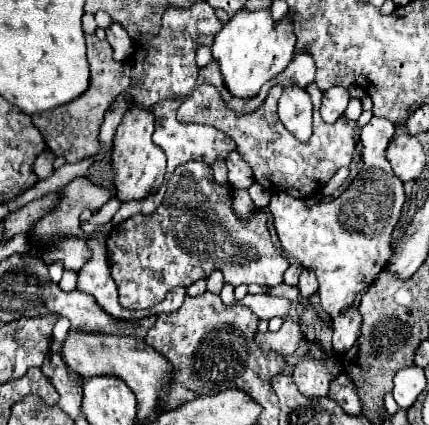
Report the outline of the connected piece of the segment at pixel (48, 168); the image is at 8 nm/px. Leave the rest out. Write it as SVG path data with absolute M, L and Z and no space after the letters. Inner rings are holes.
M44 150L38 158L36 158L36 162L34 162L34 174L38 176L38 178L48 178L50 174L52 174L52 162L54 162L54 154L50 154L48 150Z

